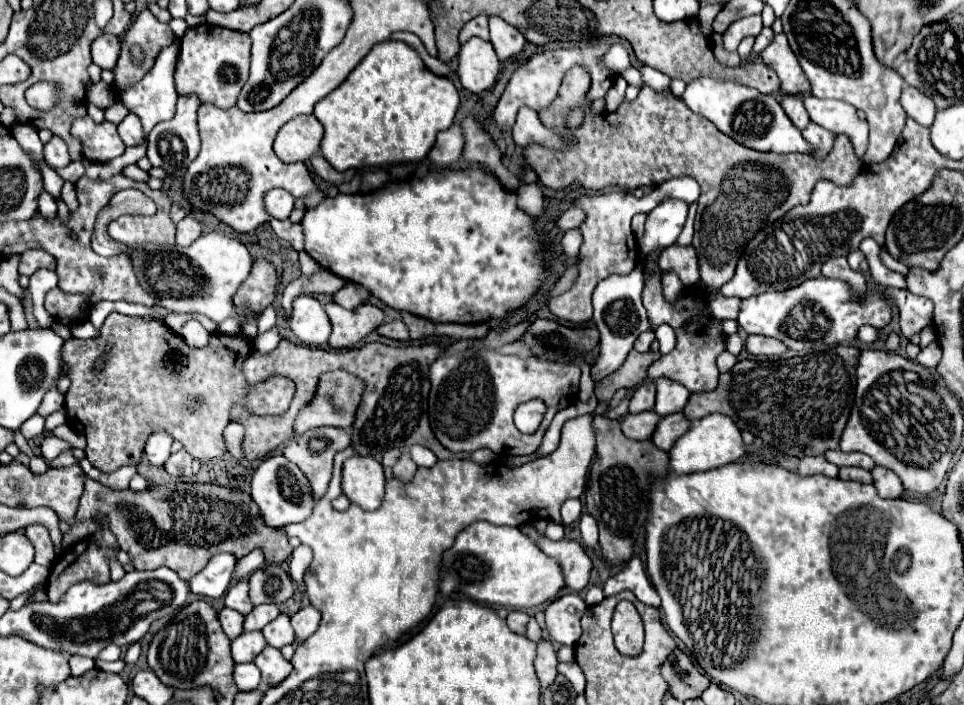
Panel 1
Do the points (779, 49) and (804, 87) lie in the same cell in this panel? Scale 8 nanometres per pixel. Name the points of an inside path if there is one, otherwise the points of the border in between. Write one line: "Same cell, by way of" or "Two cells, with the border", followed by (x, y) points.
Same cell, by way of (787, 70)

